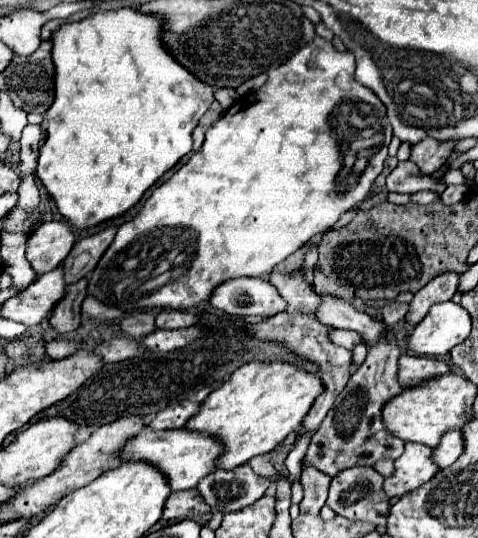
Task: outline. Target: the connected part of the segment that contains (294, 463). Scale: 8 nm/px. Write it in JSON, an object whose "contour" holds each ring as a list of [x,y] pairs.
{"contour":[[[301,438],[299,442],[295,442],[295,448],[289,452],[287,460],[285,460],[285,466],[289,470],[289,480],[295,484],[299,482],[299,476],[301,476],[301,466],[303,466],[303,456],[305,456],[305,450],[307,450],[307,438]]]}

